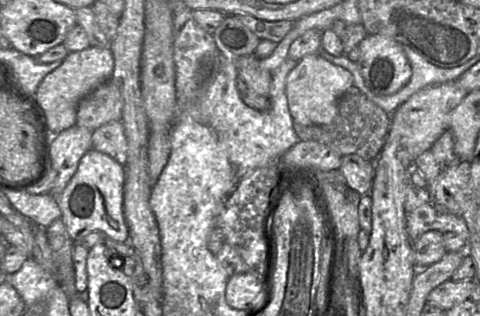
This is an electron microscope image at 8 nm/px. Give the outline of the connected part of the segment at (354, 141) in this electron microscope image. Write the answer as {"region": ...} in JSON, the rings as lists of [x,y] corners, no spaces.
{"region":[[[353,86],[339,98],[337,114],[330,124],[304,126],[294,123],[294,131],[299,141],[314,140],[330,147],[341,156],[356,154],[364,159],[376,161],[385,144],[390,122],[389,113]]]}

